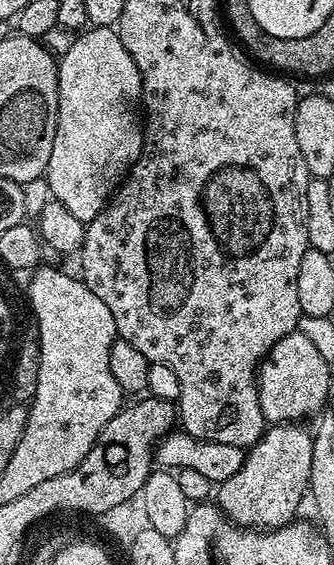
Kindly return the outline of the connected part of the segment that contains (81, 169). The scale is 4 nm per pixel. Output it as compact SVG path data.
M92 26L81 31L76 40L58 60L58 122L54 134L54 150L46 173L51 199L62 202L74 218L85 222L93 220L104 205L111 201L115 191L124 183L129 170L144 149L142 123L142 78L130 50L122 46L122 38L112 26Z

